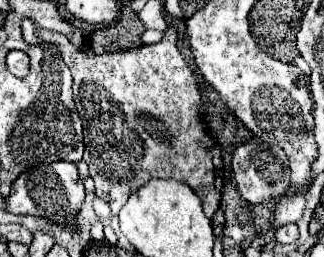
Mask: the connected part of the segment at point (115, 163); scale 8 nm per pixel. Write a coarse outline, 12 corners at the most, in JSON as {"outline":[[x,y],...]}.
{"outline":[[176,27],[88,57],[74,77],[84,161],[114,215],[150,179],[216,213],[224,185]]}

